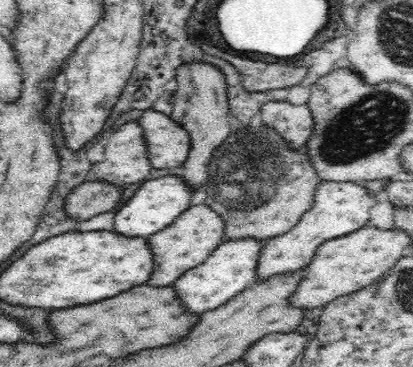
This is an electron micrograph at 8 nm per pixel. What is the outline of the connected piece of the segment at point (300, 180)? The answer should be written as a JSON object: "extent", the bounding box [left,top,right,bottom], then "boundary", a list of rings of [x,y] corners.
{"extent":[195,112,321,240],"boundary":[[[230,112],[227,121],[230,127],[229,135],[226,135],[209,154],[208,178],[195,190],[196,198],[221,214],[226,239],[250,235],[266,240],[278,233],[286,232],[313,205],[315,190],[321,181],[309,157],[307,145],[300,148],[292,147],[292,144],[286,141],[286,137],[280,135],[274,127],[263,124],[259,112],[252,116],[249,126],[242,126],[240,120]]]}

